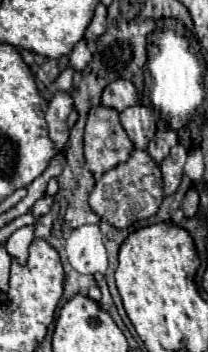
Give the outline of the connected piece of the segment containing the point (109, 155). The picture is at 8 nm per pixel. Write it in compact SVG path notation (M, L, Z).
M92 107L88 111L88 121L86 121L86 131L84 131L84 157L86 157L86 167L100 177L102 173L110 171L118 163L124 163L134 149L134 143L128 139L122 123L120 123L120 113L112 107Z

